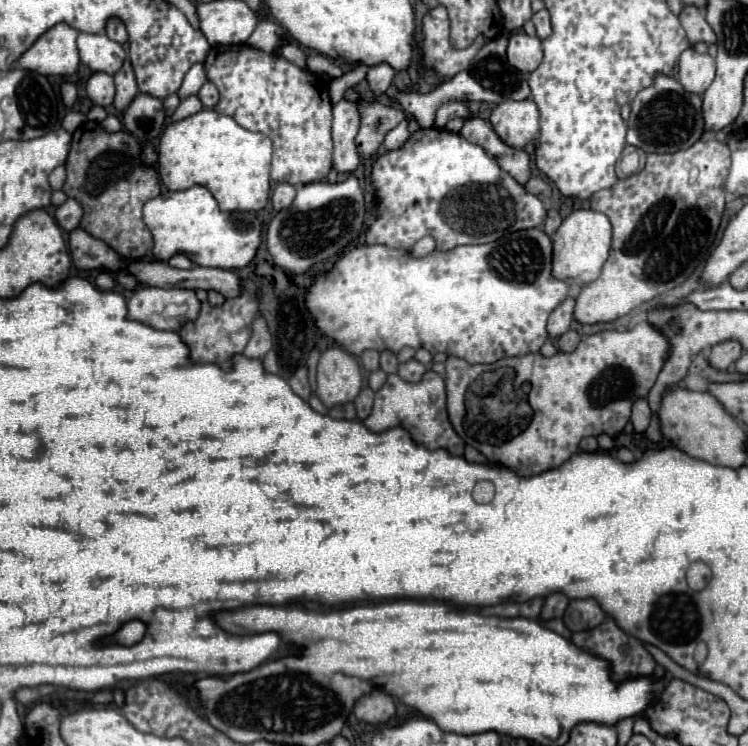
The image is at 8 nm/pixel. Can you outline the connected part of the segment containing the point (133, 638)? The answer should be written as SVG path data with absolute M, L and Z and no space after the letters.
M124 622L124 626L120 626L120 630L116 634L112 634L112 638L104 638L104 644L120 644L120 646L132 646L136 642L140 642L140 638L144 638L146 634L144 622Z

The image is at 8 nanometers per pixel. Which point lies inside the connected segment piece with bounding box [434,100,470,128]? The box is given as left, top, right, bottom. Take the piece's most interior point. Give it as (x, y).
(452, 109)

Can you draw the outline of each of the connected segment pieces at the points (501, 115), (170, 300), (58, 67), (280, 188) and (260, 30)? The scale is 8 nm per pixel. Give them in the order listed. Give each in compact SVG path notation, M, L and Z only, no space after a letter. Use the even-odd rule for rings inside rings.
M530 98L522 102L506 100L492 110L490 124L504 144L524 148L538 136L538 108Z
M138 288L128 300L128 318L138 320L154 330L176 330L184 322L194 320L200 312L200 300L192 290L164 290L164 288ZM166 306L186 306L186 314L166 316Z
M56 24L22 54L18 64L44 76L72 76L80 64L76 38L78 32L72 26Z
M276 184L272 192L272 208L284 210L292 204L292 198L296 196L296 188L292 184Z
M260 20L246 44L252 48L260 48L264 52L274 52L274 48L278 48L282 44L284 36L286 34L282 32L282 28L278 24L274 24L272 20Z

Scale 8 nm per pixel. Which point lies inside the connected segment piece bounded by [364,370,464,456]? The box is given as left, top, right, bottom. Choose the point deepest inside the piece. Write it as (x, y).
(420, 408)

